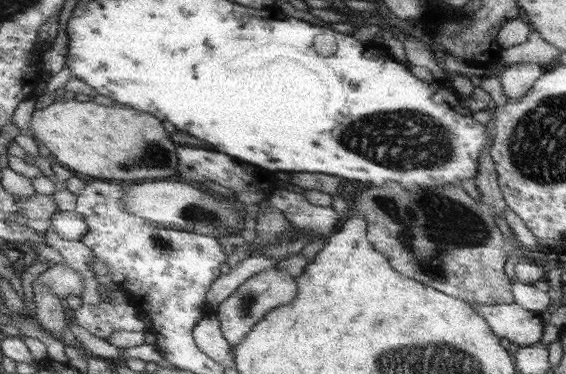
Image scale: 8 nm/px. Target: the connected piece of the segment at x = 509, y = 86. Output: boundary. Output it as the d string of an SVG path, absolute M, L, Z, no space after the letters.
M535 63L508 65L498 77L508 100L522 100L534 81L544 73Z

